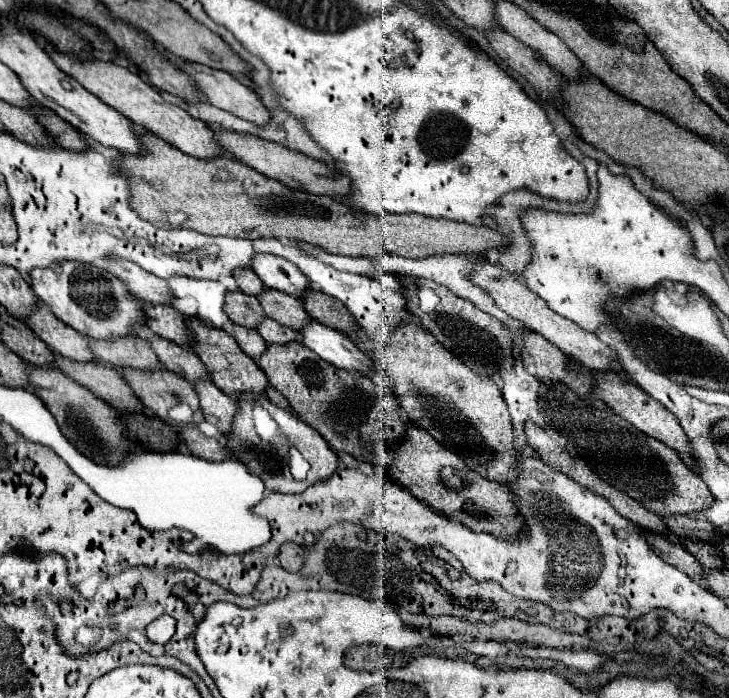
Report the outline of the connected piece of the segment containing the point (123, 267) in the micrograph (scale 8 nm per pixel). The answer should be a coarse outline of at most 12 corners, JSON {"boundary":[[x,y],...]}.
{"boundary":[[108,258],[112,272],[138,300],[170,304],[166,280],[130,260]]}

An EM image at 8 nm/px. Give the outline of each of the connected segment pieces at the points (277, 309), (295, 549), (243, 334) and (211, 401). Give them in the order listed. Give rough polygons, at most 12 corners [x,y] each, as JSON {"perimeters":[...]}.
{"perimeters":[[[264,288],[258,302],[266,316],[296,330],[310,316],[302,300]],[[298,544],[280,546],[278,560],[286,570],[300,570],[304,552]],[[234,324],[232,336],[252,360],[266,348],[254,328]],[[210,380],[194,382],[204,420],[230,432],[236,400]]]}

